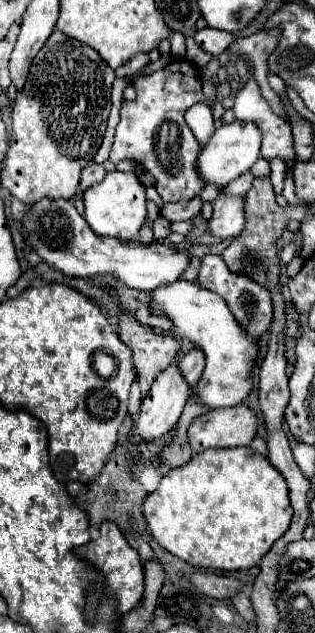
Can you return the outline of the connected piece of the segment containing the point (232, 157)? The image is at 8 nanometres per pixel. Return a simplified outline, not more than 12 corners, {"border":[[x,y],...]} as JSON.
{"border":[[241,121],[221,125],[195,169],[225,187],[259,159],[261,133]]}

